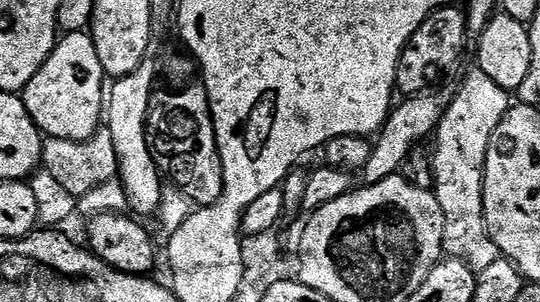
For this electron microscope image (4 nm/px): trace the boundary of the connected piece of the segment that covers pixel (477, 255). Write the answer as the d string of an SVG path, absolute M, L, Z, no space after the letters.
M476 75L452 102L447 102L440 127L434 134L434 192L444 215L444 253L453 260L467 262L476 273L486 270L501 256L485 223L484 169L494 131L509 111L508 97L509 90L498 87L498 83L486 76Z

